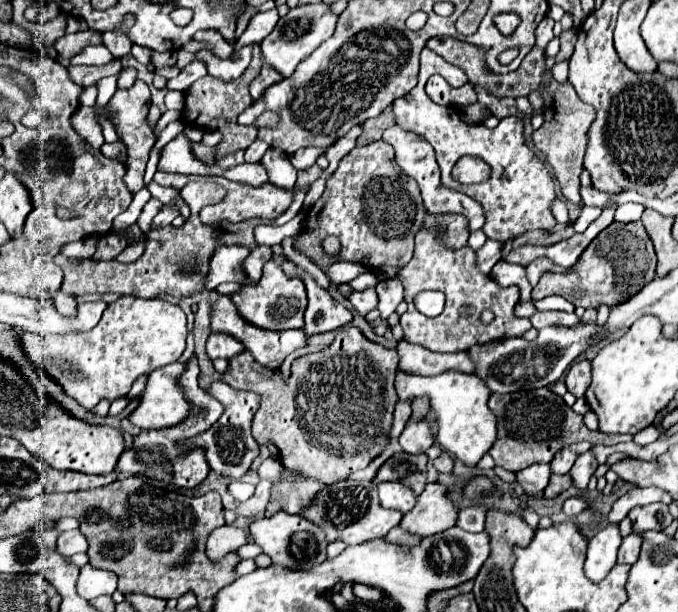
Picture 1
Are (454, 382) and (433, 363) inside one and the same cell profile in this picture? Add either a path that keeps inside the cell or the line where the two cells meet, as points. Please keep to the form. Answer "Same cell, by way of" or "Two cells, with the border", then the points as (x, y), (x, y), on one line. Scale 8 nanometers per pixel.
Two cells, with the border (397, 371), (422, 376), (440, 375), (441, 373), (445, 373), (445, 371), (450, 370), (460, 371), (461, 373), (474, 374)

